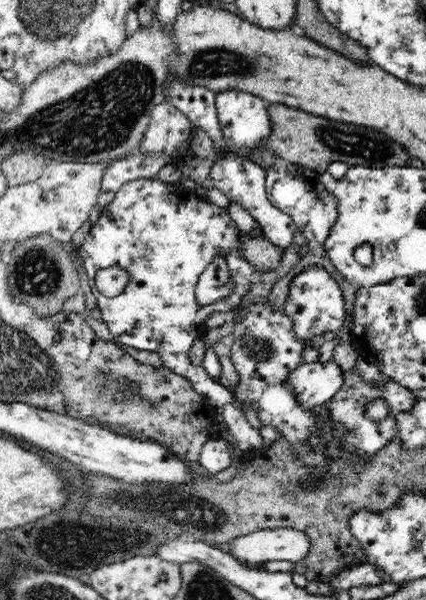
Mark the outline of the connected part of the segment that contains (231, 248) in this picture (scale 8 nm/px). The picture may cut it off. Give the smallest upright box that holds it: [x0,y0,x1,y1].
[77,179,264,451]

